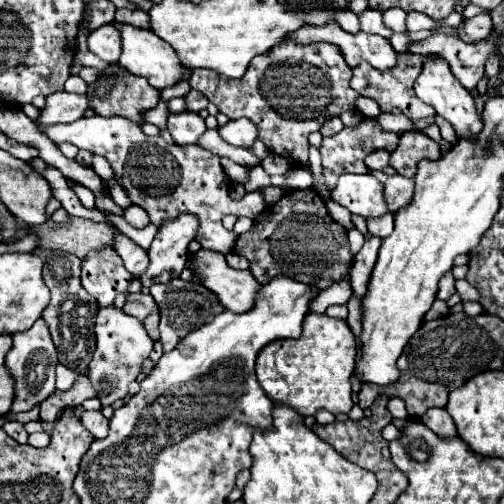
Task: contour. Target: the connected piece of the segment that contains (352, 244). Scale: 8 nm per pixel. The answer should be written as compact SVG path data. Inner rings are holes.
M351 229L351 231L349 231L349 249L351 249L351 257L357 255L357 251L363 247L363 243L365 243L363 233L357 231L357 229Z

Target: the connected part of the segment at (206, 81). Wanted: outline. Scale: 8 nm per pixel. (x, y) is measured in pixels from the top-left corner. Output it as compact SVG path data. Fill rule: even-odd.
M283 41L269 49L269 53L255 57L241 81L221 77L207 69L195 69L189 83L229 119L247 117L257 125L257 139L263 141L271 153L289 161L291 171L285 173L285 191L293 191L313 187L313 177L307 169L307 137L319 131L329 117L355 109L359 95L349 89L349 77L351 67L345 65L345 59L341 59L341 53L337 53L333 45L293 45L293 41Z

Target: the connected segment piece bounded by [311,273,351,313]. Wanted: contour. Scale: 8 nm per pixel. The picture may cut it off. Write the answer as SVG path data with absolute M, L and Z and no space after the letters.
M349 273L343 275L341 283L337 281L335 285L331 285L329 289L323 289L319 293L319 297L313 299L313 305L311 305L311 311L317 311L317 313L325 313L325 309L329 305L341 305L341 303L347 303L351 297L351 281L349 281Z

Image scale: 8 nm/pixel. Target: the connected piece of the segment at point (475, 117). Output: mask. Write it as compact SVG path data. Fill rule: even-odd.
M431 57L425 61L421 75L415 81L415 93L421 101L425 101L427 105L433 105L437 115L441 115L445 121L449 121L457 133L457 137L465 137L465 139L475 139L481 131L483 131L483 117L477 111L475 99L473 95L461 87L461 83L453 77L449 63L441 57Z

